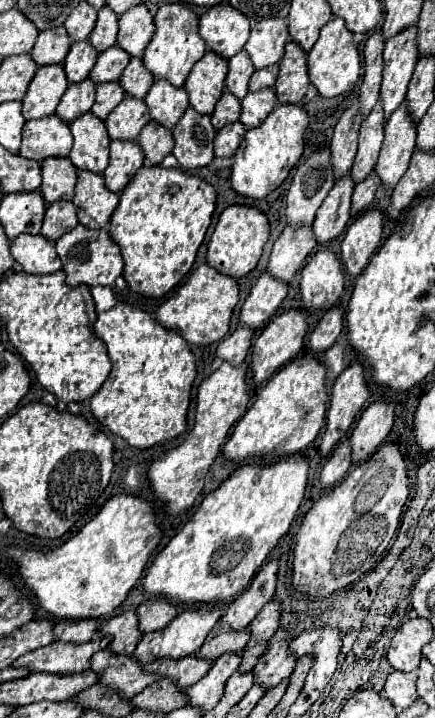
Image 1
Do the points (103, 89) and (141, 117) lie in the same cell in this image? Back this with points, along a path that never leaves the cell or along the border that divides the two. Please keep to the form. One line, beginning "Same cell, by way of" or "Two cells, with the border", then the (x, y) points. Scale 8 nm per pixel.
Two cells, with the border (106, 120), (108, 118), (108, 115), (122, 102), (122, 99), (124, 99), (124, 97), (127, 96)

